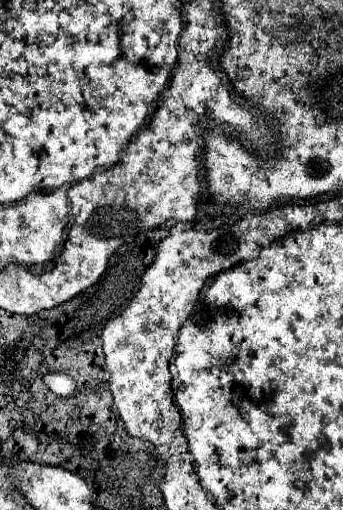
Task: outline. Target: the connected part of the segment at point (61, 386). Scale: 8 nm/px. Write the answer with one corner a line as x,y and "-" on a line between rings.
56,372
56,374
46,374
44,376
44,384
62,398
70,398
76,392
76,382
72,380
72,376
64,374
64,372

